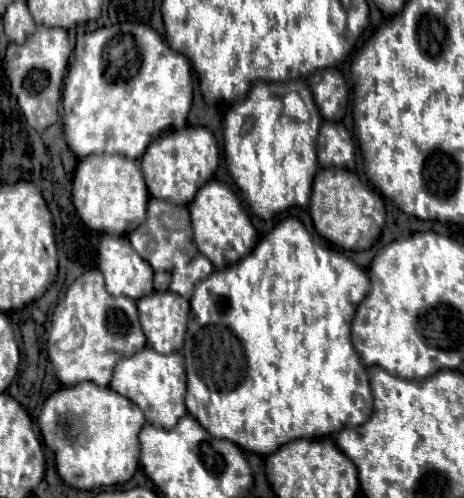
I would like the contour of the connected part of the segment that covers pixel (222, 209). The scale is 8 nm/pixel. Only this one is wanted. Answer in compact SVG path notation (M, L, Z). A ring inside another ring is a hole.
M210 180L208 184L204 184L204 188L200 188L200 192L196 194L196 198L188 208L192 216L196 246L204 256L208 256L208 260L212 260L216 270L226 268L228 264L236 264L238 260L248 256L248 252L252 252L252 248L256 246L258 242L256 228L252 226L234 190L224 182Z

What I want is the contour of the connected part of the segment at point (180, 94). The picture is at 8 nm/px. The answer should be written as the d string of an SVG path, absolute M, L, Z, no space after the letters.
M126 22L78 36L62 92L64 134L78 158L90 154L140 158L158 132L186 126L190 106L188 58L174 52L152 26Z

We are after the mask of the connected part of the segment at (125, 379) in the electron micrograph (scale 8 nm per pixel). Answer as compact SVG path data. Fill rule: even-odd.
M146 346L142 352L130 358L120 358L110 382L110 388L118 394L130 398L140 406L146 420L156 428L174 428L176 422L186 414L184 394L186 394L186 370L184 356L180 352L160 354L154 348Z

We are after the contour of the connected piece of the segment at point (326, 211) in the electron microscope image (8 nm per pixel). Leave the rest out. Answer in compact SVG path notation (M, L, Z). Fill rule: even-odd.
M322 168L316 174L310 198L310 216L316 232L342 250L368 250L386 222L382 196L372 186L362 184L354 172L340 168Z

